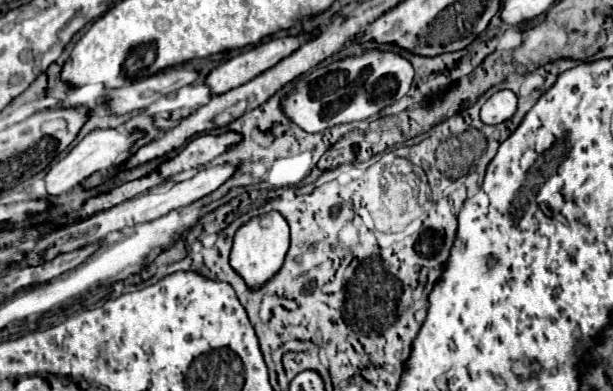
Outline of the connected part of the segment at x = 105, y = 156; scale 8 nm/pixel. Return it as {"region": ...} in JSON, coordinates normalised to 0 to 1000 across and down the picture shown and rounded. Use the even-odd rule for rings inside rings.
{"region":[[[173,330],[173,335],[150,335],[144,340],[104,407],[98,407],[75,448],[75,483],[82,499],[98,499],[98,494],[108,494],[114,488],[117,478],[124,478],[127,468],[134,468],[140,453],[147,453],[150,442],[157,437],[170,437],[170,432],[179,432],[189,422],[192,412],[192,396],[209,386],[219,361],[225,355],[225,345],[212,345],[212,350],[202,350],[196,345],[189,330]]]}

